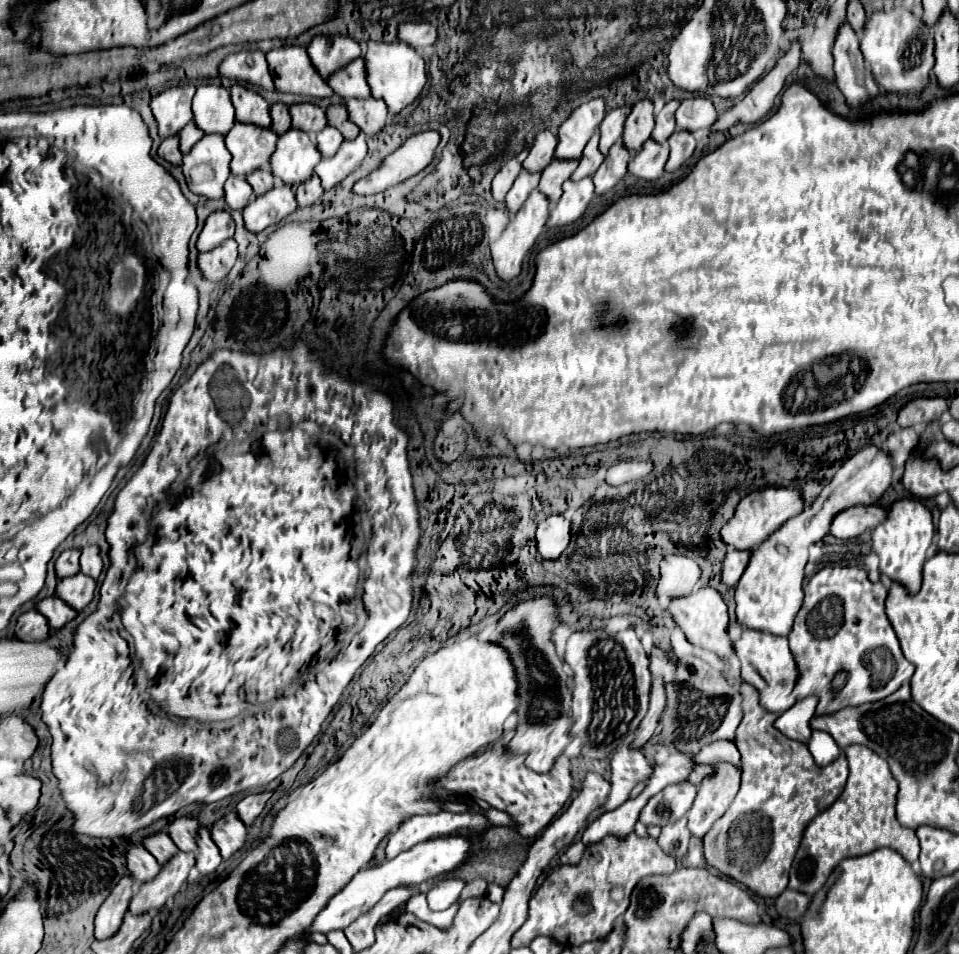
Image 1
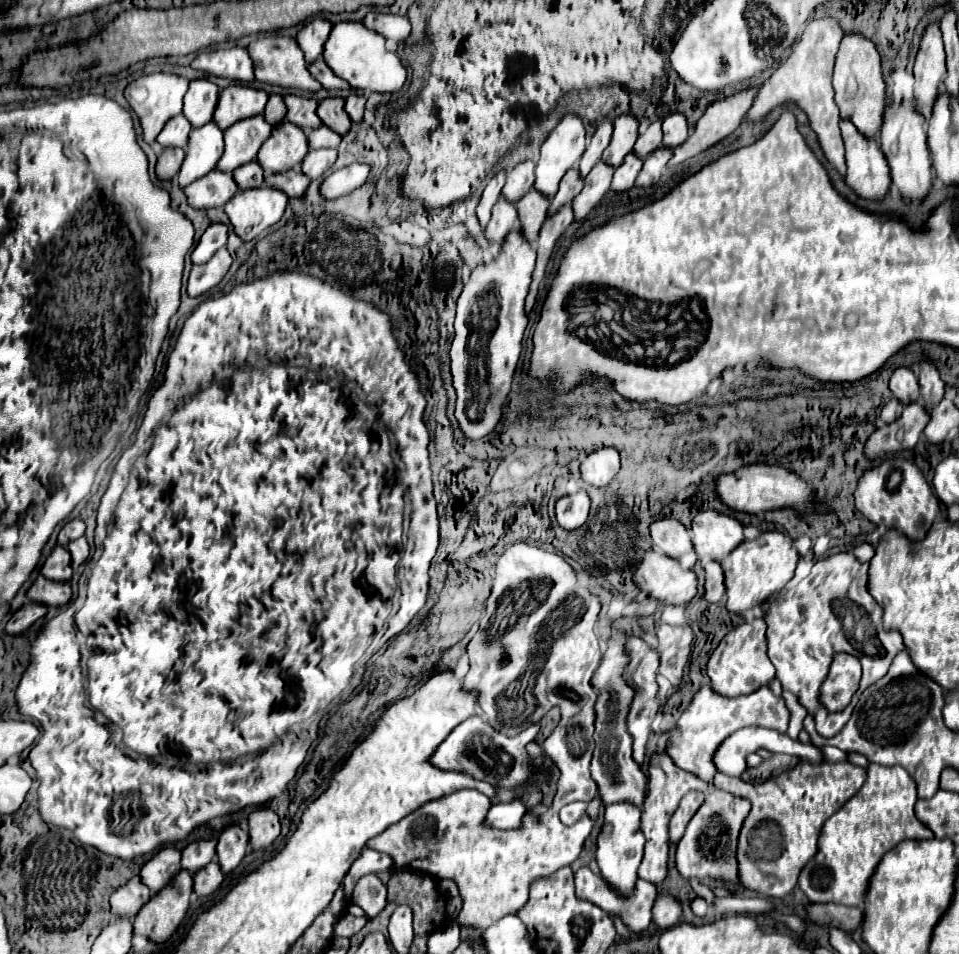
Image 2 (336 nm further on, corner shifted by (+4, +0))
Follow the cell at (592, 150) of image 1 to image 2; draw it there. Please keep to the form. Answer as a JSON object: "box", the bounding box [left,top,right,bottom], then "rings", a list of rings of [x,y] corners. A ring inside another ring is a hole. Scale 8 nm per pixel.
{"box":[549,168,583,214],"rings":[[[571,168],[559,184],[559,192],[551,200],[549,214],[555,214],[563,204],[569,204],[581,192],[581,188],[583,188],[583,178],[579,178],[579,168]]]}

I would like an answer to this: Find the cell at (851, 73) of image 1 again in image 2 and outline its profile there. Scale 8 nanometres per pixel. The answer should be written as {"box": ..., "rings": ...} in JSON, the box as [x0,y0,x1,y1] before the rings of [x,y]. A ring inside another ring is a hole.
{"box":[839,118,891,198],"rings":[[[847,118],[839,126],[845,142],[847,184],[863,198],[883,198],[891,178],[877,136],[861,134]]]}

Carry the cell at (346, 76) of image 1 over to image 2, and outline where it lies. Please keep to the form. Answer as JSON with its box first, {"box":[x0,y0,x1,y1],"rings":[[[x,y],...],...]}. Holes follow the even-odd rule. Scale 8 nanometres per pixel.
{"box":[309,58,349,90],"rings":[[[323,58],[315,60],[313,64],[309,64],[309,72],[311,72],[311,76],[317,82],[321,82],[321,86],[325,90],[343,90],[343,88],[347,90],[349,88],[349,84],[345,80],[341,80],[339,76],[335,76],[335,72],[325,64]]]}

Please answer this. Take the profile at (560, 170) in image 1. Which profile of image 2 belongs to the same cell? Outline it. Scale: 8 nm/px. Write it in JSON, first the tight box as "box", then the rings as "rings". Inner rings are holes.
{"box":[517,188,549,242],"rings":[[[531,188],[531,192],[527,192],[527,196],[523,196],[517,202],[521,230],[529,242],[537,240],[539,230],[547,218],[547,208],[549,208],[549,198],[541,196],[541,192],[535,188]]]}

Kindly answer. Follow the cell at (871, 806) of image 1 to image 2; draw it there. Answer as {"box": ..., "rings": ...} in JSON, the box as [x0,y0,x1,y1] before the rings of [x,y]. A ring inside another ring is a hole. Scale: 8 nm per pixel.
{"box":[799,764,933,906],"rings":[[[869,764],[863,788],[851,800],[847,800],[843,808],[825,820],[817,844],[819,850],[799,874],[799,888],[803,894],[811,902],[861,906],[869,878],[887,850],[907,838],[933,838],[933,832],[915,818],[915,802],[915,782],[903,768]]]}

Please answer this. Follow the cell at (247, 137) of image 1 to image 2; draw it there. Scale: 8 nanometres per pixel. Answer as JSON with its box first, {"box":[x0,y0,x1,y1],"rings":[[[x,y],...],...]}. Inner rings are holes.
{"box":[217,114,273,172],"rings":[[[263,114],[239,120],[225,130],[225,152],[217,164],[221,172],[233,172],[235,168],[249,164],[257,158],[261,144],[269,138],[273,126],[267,124]]]}

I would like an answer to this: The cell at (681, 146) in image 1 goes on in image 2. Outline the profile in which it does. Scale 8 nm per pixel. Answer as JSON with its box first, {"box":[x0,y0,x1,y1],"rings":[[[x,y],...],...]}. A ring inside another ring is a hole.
{"box":[635,146,673,188],"rings":[[[665,146],[657,148],[655,152],[651,152],[651,156],[645,158],[645,164],[643,164],[643,170],[635,182],[635,186],[641,186],[641,188],[647,188],[647,186],[653,186],[659,178],[661,178],[661,172],[665,170],[667,162],[671,160],[673,152],[667,150]]]}

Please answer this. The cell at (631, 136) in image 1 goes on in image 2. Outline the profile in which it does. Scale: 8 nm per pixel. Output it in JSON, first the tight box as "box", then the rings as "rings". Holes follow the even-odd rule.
{"box":[603,114,639,166],"rings":[[[625,114],[625,116],[617,116],[613,122],[613,138],[611,144],[607,146],[607,152],[603,152],[603,162],[611,164],[611,166],[619,166],[623,164],[623,158],[633,150],[635,140],[637,140],[637,128],[639,122],[635,116]]]}

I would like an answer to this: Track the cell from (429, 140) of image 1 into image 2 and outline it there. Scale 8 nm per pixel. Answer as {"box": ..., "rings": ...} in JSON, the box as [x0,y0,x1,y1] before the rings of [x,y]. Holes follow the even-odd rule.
{"box":[321,164,369,200],"rings":[[[351,164],[347,168],[341,168],[323,180],[321,196],[325,200],[341,198],[341,196],[357,190],[359,186],[363,186],[367,182],[367,176],[369,176],[367,164]]]}

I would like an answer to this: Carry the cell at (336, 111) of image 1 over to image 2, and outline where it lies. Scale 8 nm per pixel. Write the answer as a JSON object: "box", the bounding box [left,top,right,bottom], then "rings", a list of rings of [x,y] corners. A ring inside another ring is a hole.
{"box":[317,98,351,136],"rings":[[[325,98],[325,100],[321,100],[321,104],[317,108],[317,114],[323,120],[323,124],[329,126],[331,130],[339,132],[341,136],[345,136],[351,128],[351,120],[343,106],[345,106],[343,98]]]}

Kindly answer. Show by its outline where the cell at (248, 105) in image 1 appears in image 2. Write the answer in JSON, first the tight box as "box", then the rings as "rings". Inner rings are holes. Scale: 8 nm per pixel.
{"box":[213,84,269,130],"rings":[[[231,84],[221,90],[213,120],[221,130],[227,130],[229,126],[233,126],[235,122],[239,122],[243,118],[263,114],[267,98],[269,96],[263,90]]]}

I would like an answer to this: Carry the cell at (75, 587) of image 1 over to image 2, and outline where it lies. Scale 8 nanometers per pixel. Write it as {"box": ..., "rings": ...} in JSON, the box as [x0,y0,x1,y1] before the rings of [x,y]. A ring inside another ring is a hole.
{"box":[41,546,73,582],"rings":[[[57,546],[49,558],[45,560],[43,568],[41,568],[41,574],[47,578],[47,580],[59,580],[59,582],[69,582],[71,576],[73,576],[73,570],[71,570],[71,556],[67,552],[67,548],[61,548]]]}

